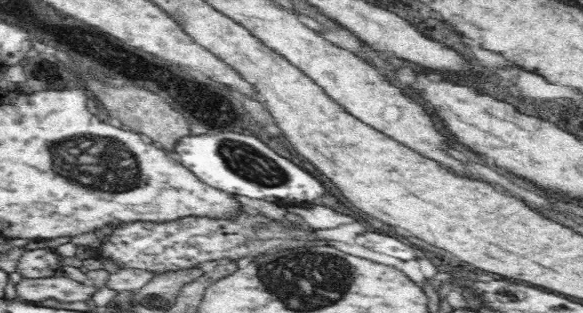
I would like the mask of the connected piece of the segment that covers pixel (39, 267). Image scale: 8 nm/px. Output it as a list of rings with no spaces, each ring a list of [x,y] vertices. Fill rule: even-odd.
[[[49,249],[26,250],[21,254],[16,271],[22,278],[49,278],[59,273],[57,253]]]

